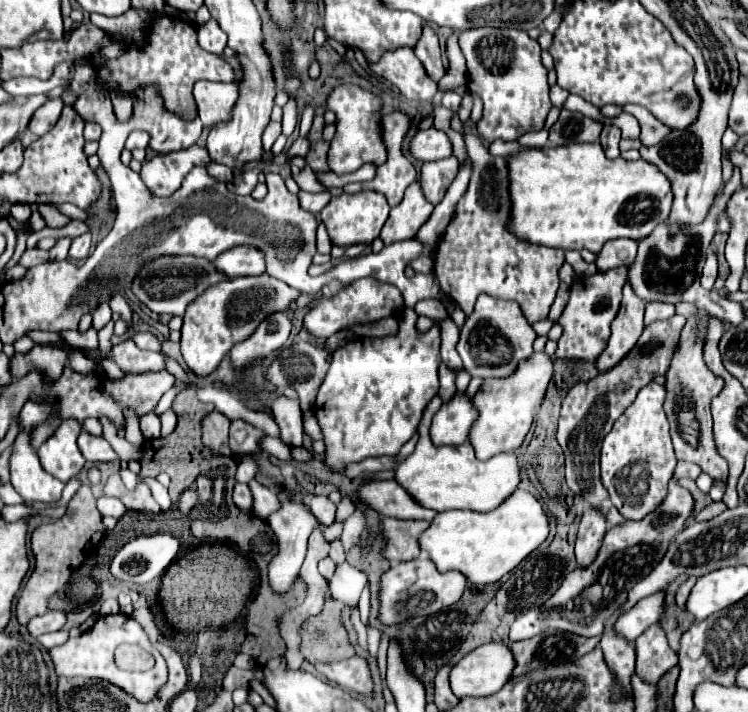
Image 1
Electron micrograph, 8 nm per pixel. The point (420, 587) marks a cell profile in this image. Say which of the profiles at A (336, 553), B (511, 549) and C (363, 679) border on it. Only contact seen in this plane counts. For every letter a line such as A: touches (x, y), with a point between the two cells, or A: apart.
A: apart
B: touches (446, 570)
C: apart

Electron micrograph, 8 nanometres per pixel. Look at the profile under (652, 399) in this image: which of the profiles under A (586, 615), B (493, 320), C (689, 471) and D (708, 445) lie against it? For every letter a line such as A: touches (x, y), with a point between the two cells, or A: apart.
A: touches (653, 509)
B: apart
C: touches (674, 468)
D: touches (668, 423)

